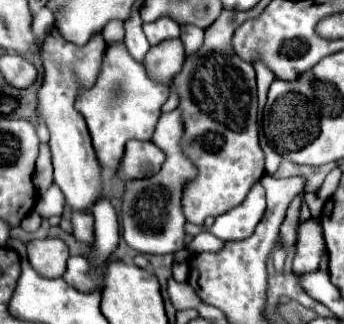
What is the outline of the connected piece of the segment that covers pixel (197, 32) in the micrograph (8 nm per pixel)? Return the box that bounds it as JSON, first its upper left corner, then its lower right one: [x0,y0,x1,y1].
[180,26,204,54]

